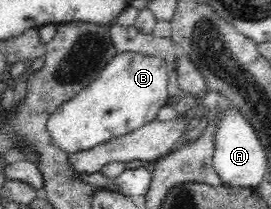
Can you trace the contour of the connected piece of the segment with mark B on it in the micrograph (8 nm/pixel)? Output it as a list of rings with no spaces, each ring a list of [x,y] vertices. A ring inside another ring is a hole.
[[[118,52],[95,81],[86,85],[73,99],[61,104],[55,113],[51,114],[46,126],[53,143],[68,154],[79,153],[113,138],[126,136],[148,124],[151,119],[157,119],[157,111],[170,99],[167,97],[167,67],[166,61],[157,56]]]

